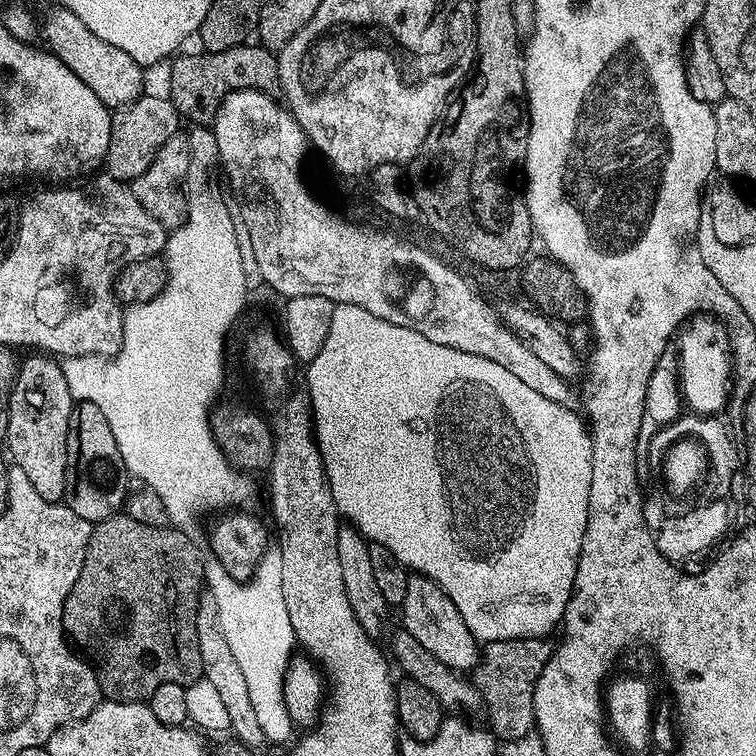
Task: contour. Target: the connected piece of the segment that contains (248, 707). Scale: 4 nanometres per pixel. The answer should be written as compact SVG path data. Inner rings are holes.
M210 590L200 593L198 614L196 615L196 633L198 634L198 654L201 655L201 673L203 679L218 690L218 698L222 698L222 706L226 706L228 728L233 732L235 739L248 748L259 750L268 744L262 726L258 726L258 714L254 714L254 705L250 702L250 694L246 690L246 677L238 662L234 662L234 653L226 642L226 634L220 629L218 618L218 602L214 602L214 594Z

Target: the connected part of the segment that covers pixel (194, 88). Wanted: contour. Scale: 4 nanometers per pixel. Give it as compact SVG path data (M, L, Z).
M256 42L240 44L236 48L221 52L199 54L200 56L184 55L177 55L171 61L172 77L168 80L172 87L170 99L181 117L185 121L193 120L191 123L196 126L211 125L215 121L216 111L220 109L220 103L231 92L240 88L255 88L257 91L268 92L275 89L280 82L277 53Z

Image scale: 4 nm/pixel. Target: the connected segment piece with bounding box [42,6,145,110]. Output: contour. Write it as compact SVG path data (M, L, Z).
M59 6L53 7L54 10L45 20L42 20L42 40L46 45L47 51L52 52L60 59L98 98L103 104L108 105L109 109L116 110L125 104L130 104L134 100L139 100L144 88L145 69L126 50L118 50L118 46L110 46L110 42L102 42L98 34L94 34L70 10Z

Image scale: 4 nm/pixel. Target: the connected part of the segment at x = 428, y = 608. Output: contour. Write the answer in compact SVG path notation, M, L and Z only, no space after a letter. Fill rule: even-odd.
M419 574L409 575L406 586L406 598L402 605L404 611L403 631L414 634L438 662L442 662L453 672L468 674L475 669L480 661L481 645L478 643L472 631L462 622L462 614L450 602L450 598L430 578Z

